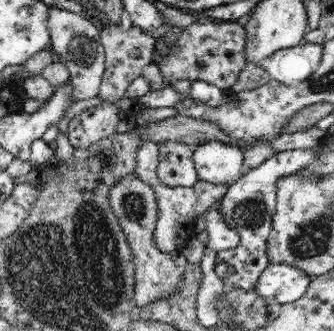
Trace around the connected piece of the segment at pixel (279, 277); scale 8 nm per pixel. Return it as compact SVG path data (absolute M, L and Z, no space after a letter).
M271 264L258 278L256 288L254 289L258 293L258 296L268 301L274 299L274 301L281 305L293 303L301 299L313 281L312 277L308 276L308 274L301 271L298 267L284 264Z

